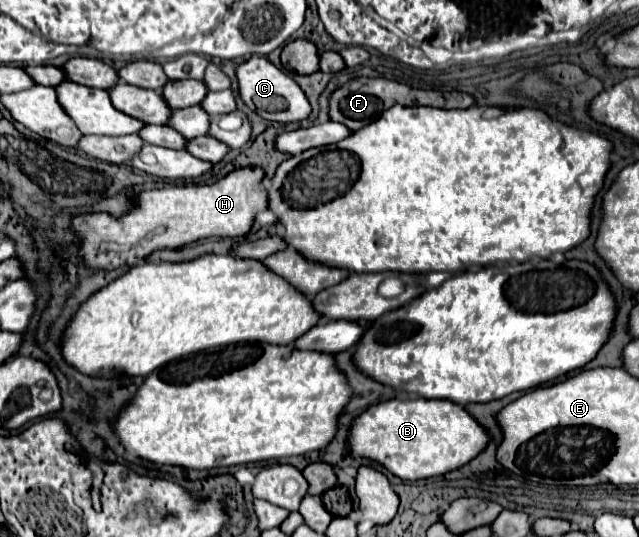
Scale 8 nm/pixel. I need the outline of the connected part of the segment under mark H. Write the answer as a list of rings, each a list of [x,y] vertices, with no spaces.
[[[243,167],[229,173],[227,177],[219,179],[213,185],[185,185],[185,187],[173,185],[173,187],[143,191],[135,201],[133,209],[121,219],[113,219],[107,213],[91,213],[75,217],[73,229],[81,235],[79,255],[83,257],[85,265],[93,269],[117,269],[123,265],[137,265],[155,249],[177,249],[205,237],[245,237],[251,231],[257,213],[269,209],[269,197],[267,189],[263,187],[263,179],[265,171],[261,167]]]

